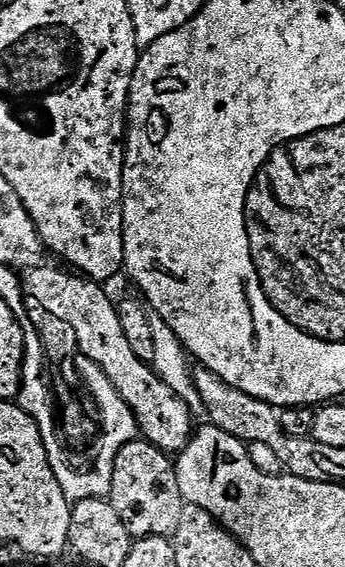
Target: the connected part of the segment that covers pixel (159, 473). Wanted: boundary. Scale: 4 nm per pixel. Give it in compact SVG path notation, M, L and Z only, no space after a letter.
M144 441L128 443L119 453L115 461L115 477L111 481L111 493L108 502L112 503L115 513L119 513L119 521L127 525L127 533L136 541L139 539L172 540L179 529L179 520L183 517L186 501L179 489L179 477L174 460L158 447Z

